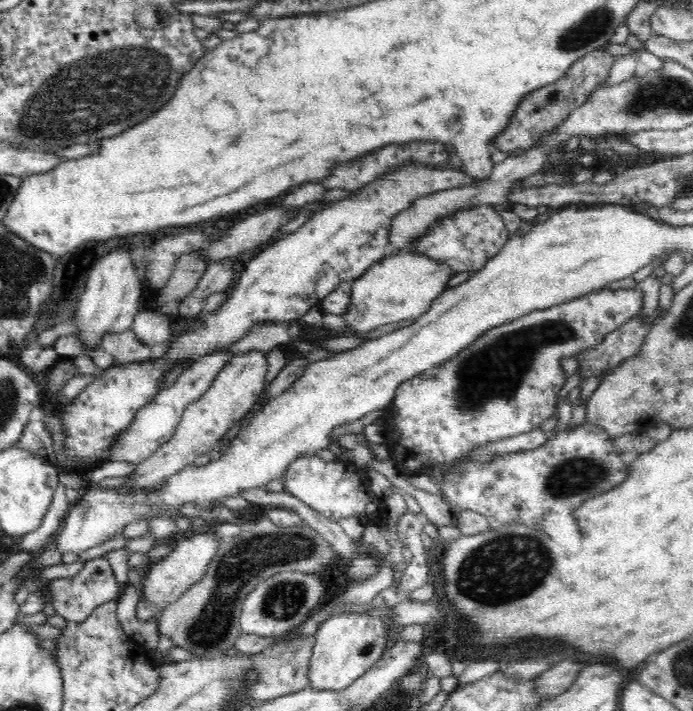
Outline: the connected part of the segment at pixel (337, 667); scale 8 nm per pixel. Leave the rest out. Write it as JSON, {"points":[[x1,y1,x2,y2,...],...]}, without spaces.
{"points":[[369,607,367,612,336,614,317,624,309,660,309,680,312,690,342,691,370,670,381,658,388,642,390,607]]}

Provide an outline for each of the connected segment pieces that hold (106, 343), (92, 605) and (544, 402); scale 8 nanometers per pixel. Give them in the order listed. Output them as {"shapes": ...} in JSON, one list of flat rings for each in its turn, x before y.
{"shapes":[[[132,329,117,333,108,333,100,341,101,350,114,357,115,362,142,361,158,350,156,346,144,344]],[[103,556,83,562,83,570,77,576,48,581,43,594,46,601,54,607,56,614,63,616,66,621,80,623,84,622,98,606,116,601,122,594,122,587,120,588,116,582,114,572]],[[640,288,635,289,602,289,598,292,584,294,574,300,564,301,562,304,552,306,552,308,536,309,534,312,526,313,524,316,517,317,516,320,509,321,506,324,497,325,496,328,490,328,482,336,477,337,468,348,464,348,456,353,456,356,442,362,442,364,429,368,424,372,417,373,416,376,405,380,399,384,395,390,390,406,394,406,398,412,395,417,388,420,391,423,387,446,390,448,390,461,397,467,400,472,418,473,423,472,433,465,444,465,455,459,462,459,465,455,476,451,479,445,488,445,500,441,501,439,510,439,522,434,530,433,532,430,538,429,538,426,552,418,557,413,556,396,562,390,562,385,566,382,564,376,565,361,570,361,572,354,578,348,596,345,606,333,612,332,624,324,629,317,637,316,642,307,643,291]]]}

